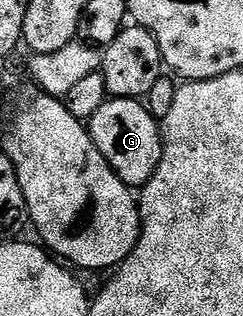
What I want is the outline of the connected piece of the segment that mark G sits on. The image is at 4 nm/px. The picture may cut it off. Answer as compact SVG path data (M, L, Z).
M110 98L86 124L94 146L98 146L102 158L106 158L118 178L122 178L122 182L133 190L143 189L144 185L150 182L162 162L164 153L161 125L157 117L155 120L140 104L143 103L139 99Z

